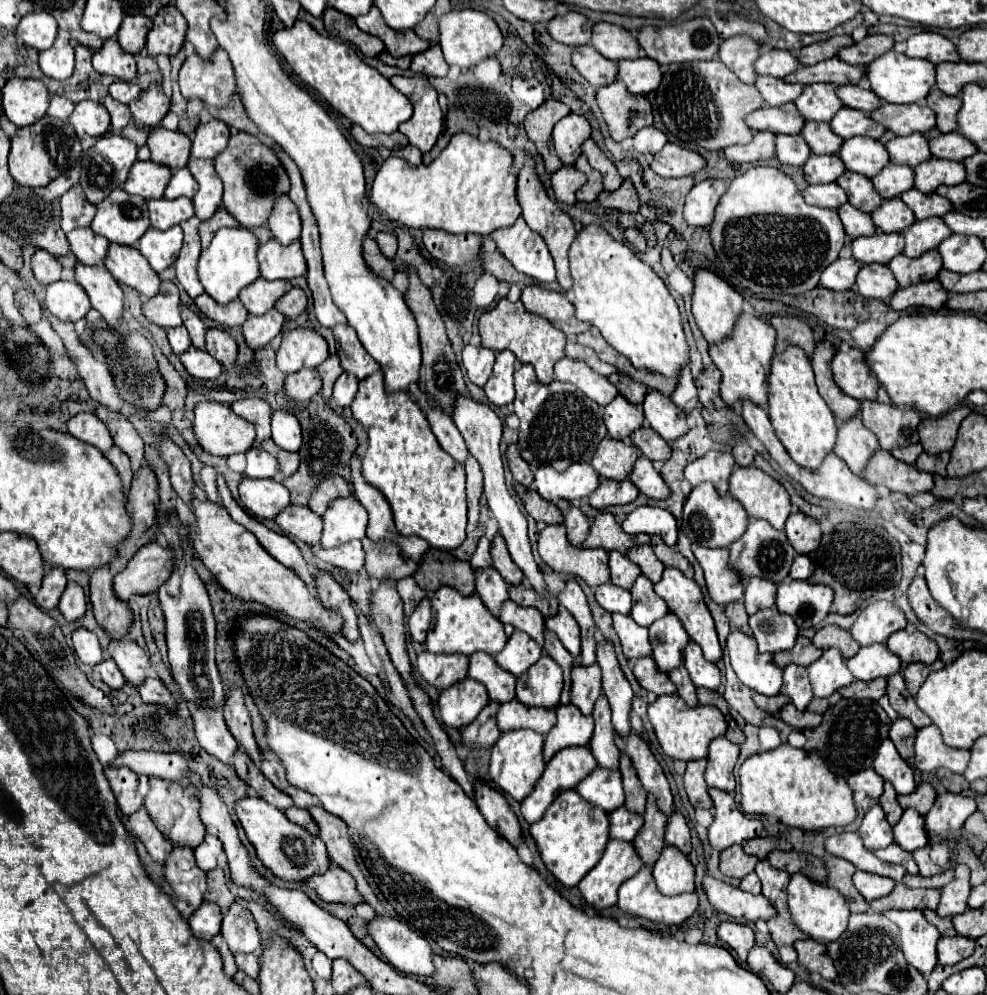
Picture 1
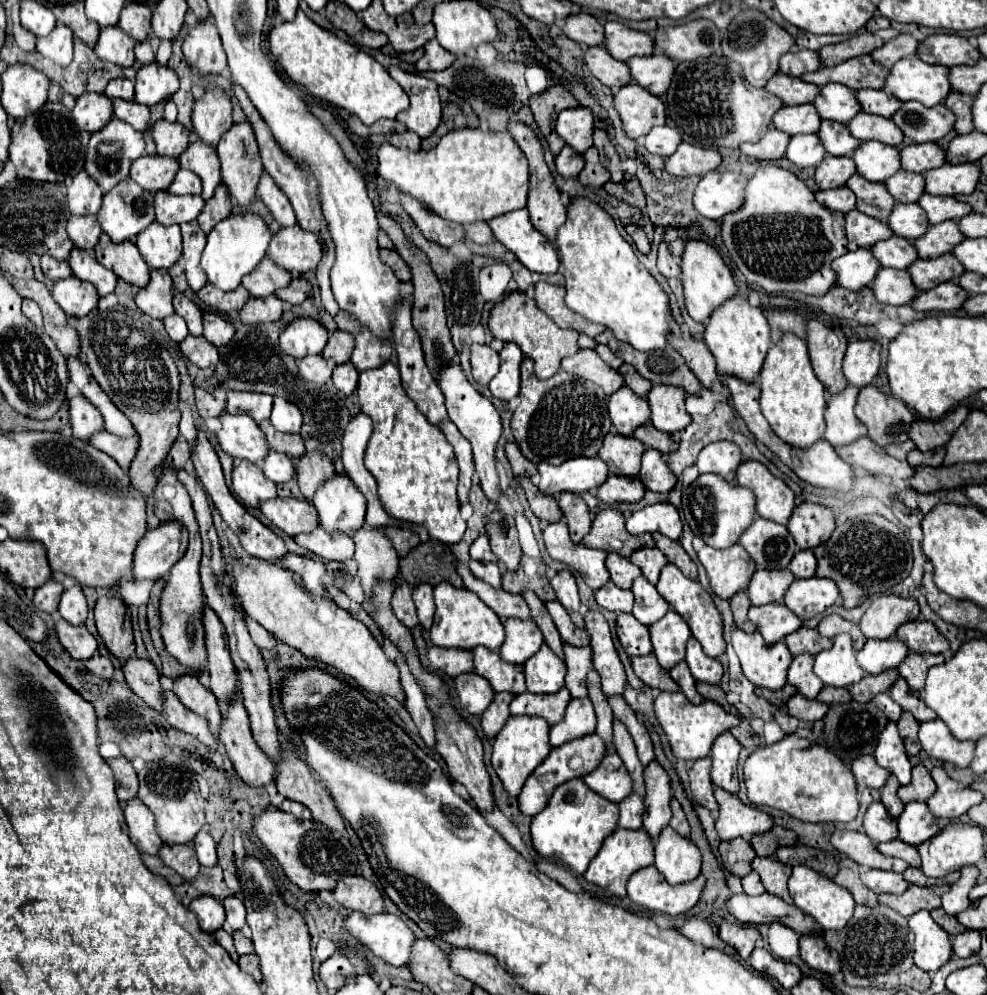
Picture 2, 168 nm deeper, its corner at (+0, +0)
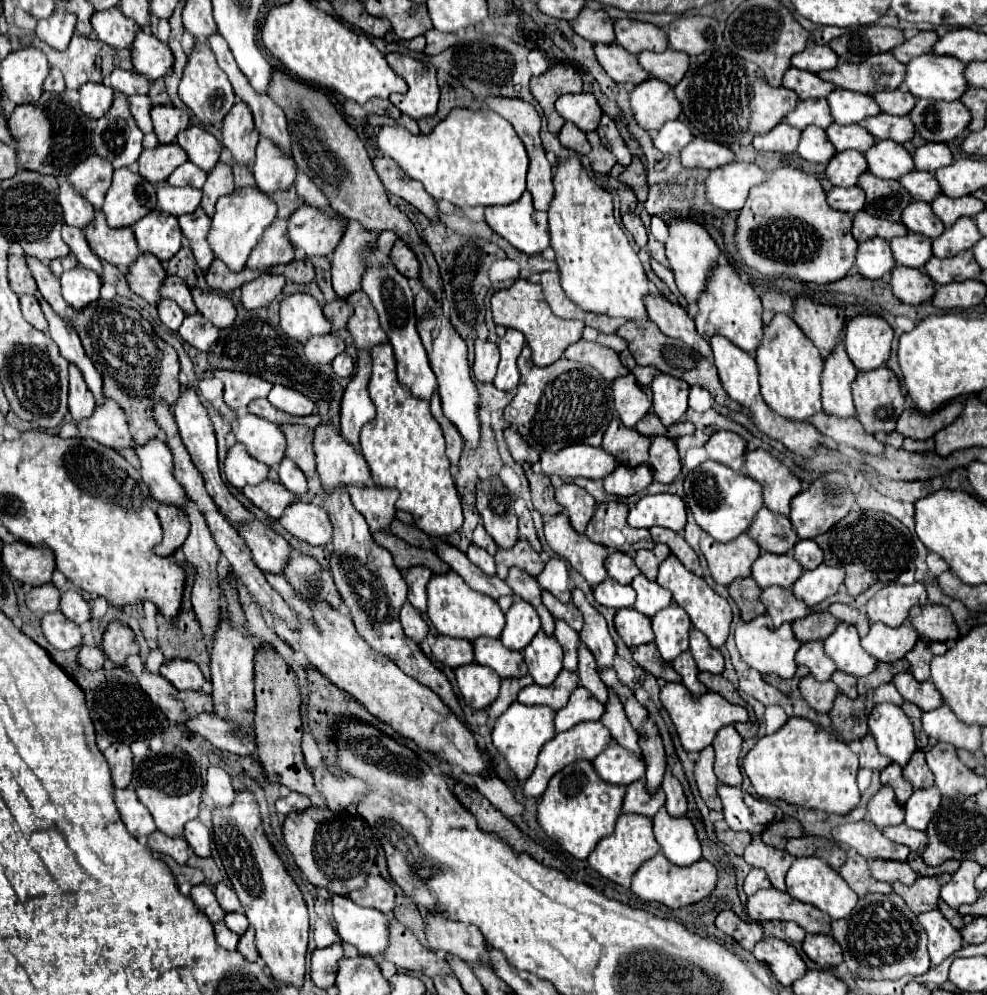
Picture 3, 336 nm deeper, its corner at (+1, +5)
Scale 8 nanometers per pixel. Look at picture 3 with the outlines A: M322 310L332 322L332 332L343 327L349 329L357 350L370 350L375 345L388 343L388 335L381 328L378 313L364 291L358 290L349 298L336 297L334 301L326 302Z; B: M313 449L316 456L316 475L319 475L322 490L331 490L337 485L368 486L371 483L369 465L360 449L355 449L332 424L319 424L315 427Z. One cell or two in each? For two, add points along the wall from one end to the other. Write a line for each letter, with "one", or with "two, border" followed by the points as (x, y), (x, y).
A: two, border (348, 298), (347, 301), (352, 311), (346, 326)
B: one

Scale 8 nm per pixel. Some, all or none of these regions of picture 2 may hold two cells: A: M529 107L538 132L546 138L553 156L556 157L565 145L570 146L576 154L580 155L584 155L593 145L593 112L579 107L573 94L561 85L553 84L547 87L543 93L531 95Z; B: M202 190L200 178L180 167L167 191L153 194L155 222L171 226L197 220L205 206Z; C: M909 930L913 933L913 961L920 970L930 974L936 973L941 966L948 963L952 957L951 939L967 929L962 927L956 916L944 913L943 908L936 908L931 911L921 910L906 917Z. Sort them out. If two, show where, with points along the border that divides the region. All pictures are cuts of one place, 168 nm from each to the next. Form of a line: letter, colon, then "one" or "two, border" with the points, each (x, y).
A: two, border (578, 107), (564, 109), (555, 119), (554, 131), (565, 144)
B: two, border (167, 191), (175, 194), (200, 195)
C: two, border (929, 911), (929, 915), (952, 937)

